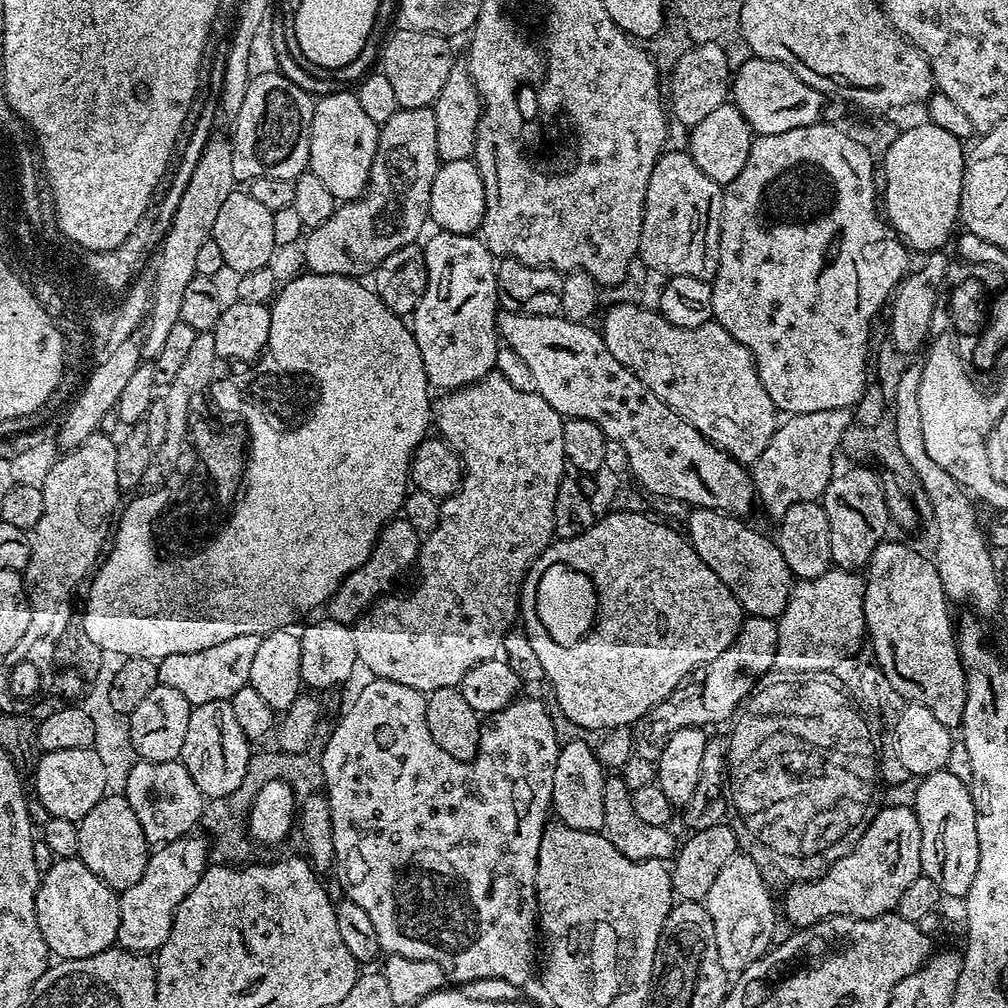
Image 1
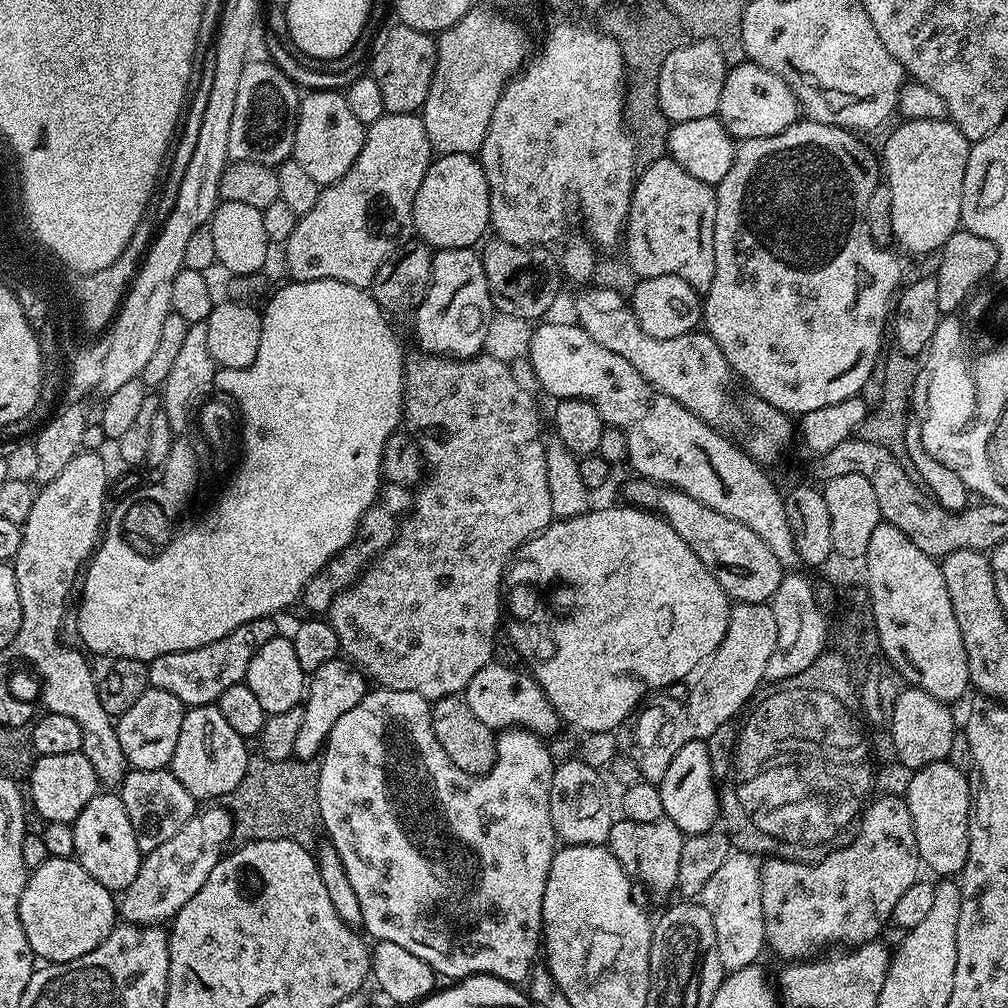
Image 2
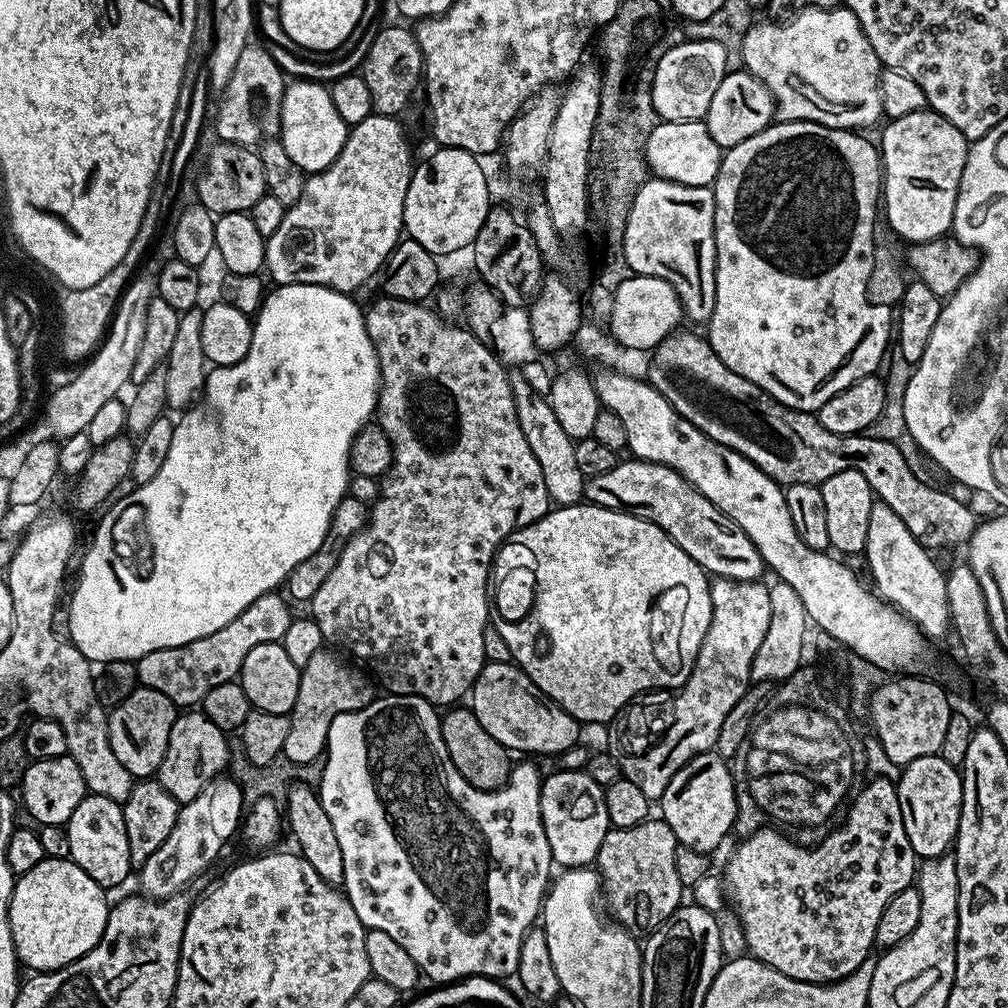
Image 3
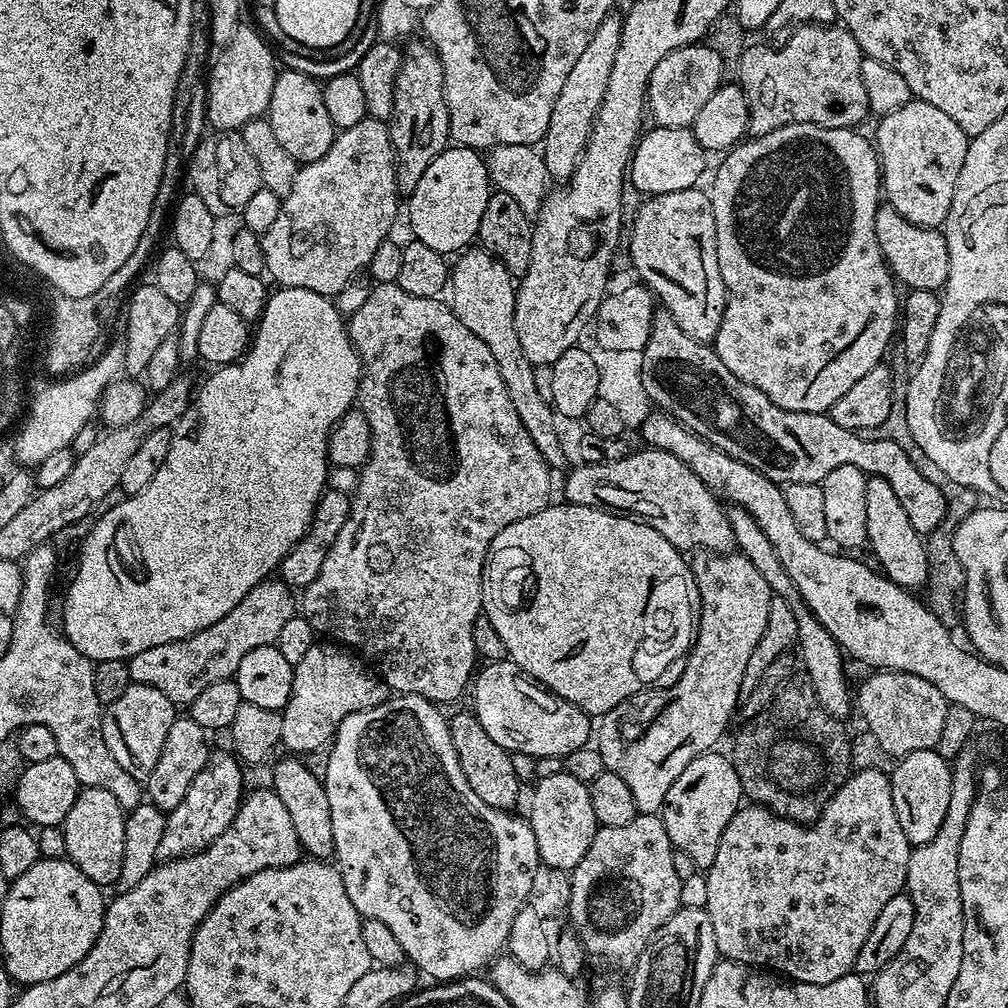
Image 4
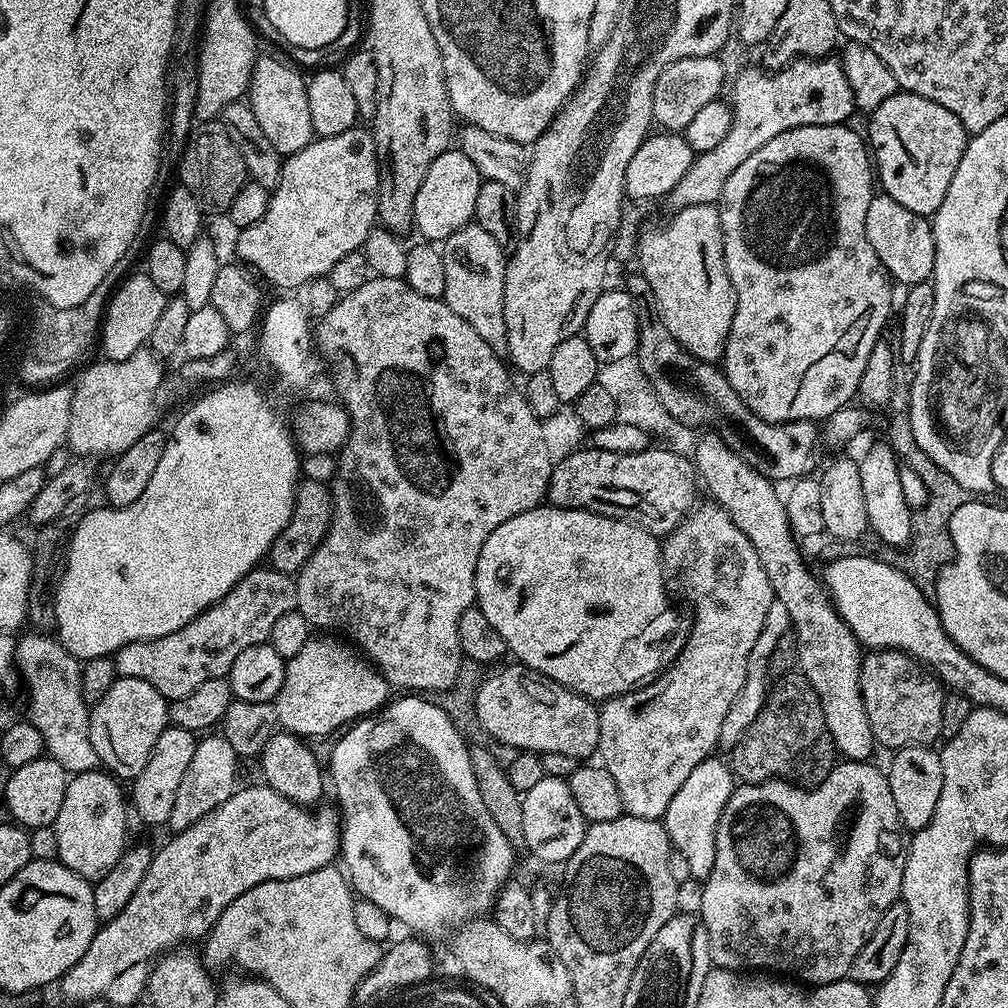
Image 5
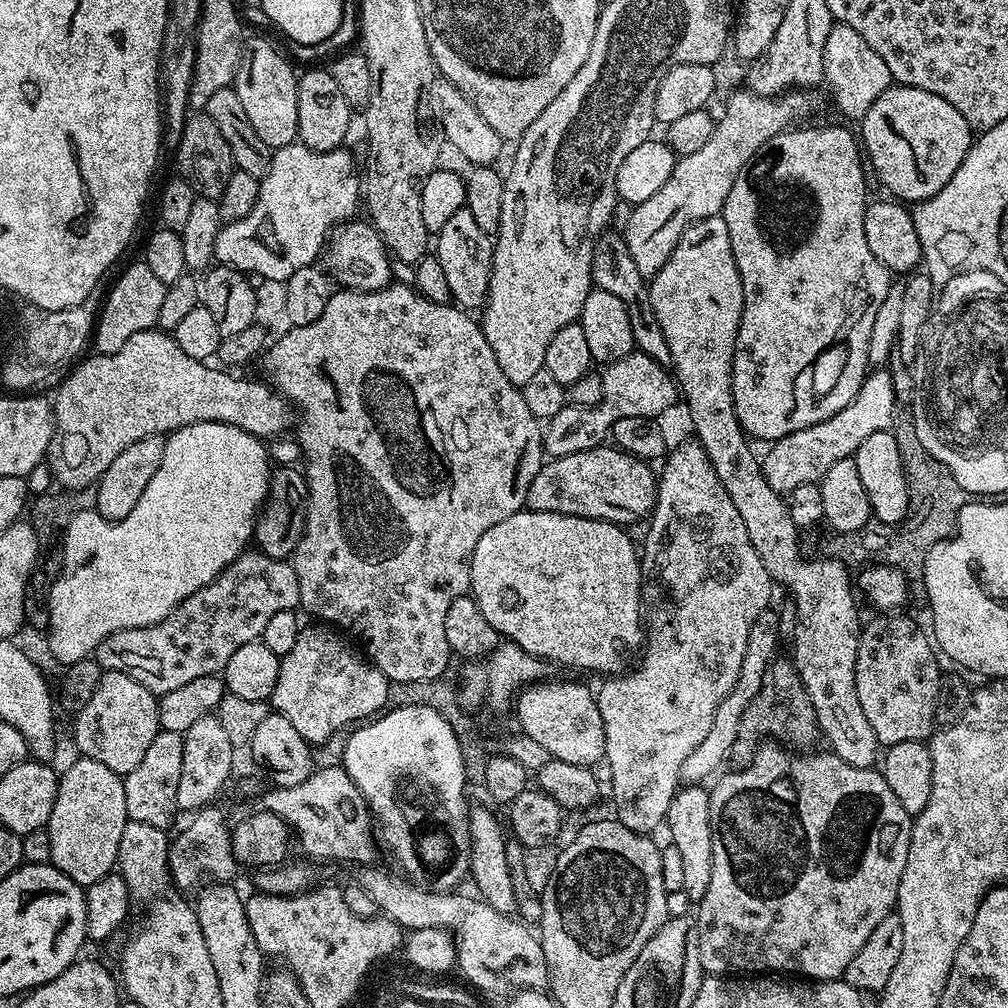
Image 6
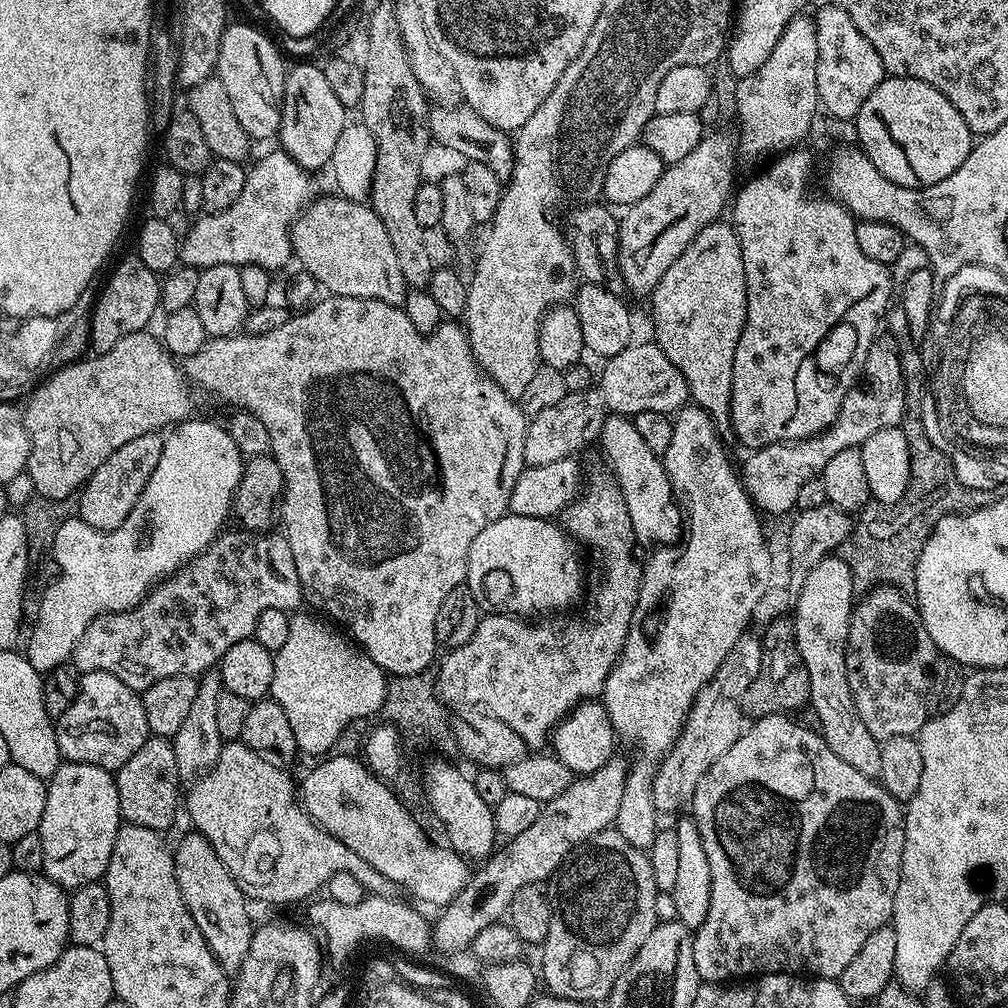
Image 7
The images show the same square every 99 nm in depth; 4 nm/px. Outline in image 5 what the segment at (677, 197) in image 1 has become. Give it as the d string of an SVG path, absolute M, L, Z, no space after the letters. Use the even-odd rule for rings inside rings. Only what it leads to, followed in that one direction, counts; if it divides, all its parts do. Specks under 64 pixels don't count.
M695 204L694 206L686 206L685 208L677 208L671 213L673 216L669 218L668 225L665 228L652 228L641 231L639 234L638 263L640 262L642 274L646 278L646 282L650 282L650 290L654 290L654 298L656 299L656 311L660 313L662 322L666 322L666 330L670 330L670 334L674 334L674 338L683 346L687 352L694 354L700 360L709 362L720 362L724 358L724 347L728 341L730 334L730 322L734 322L734 310L736 309L736 295L734 294L734 286L730 282L730 274L726 274L726 262L724 261L724 239L722 238L722 226L720 225L720 210L716 204Z

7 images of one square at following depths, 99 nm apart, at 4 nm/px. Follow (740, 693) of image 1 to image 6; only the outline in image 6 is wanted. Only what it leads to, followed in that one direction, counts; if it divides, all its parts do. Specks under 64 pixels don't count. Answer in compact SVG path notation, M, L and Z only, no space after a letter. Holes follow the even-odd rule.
M689 438L671 449L663 461L658 472L658 483L656 485L656 507L653 508L650 523L647 525L648 533L642 540L642 572L645 577L657 580L662 587L668 591L668 596L672 601L664 604L661 608L656 608L652 612L652 617L646 620L646 639L642 645L644 657L640 660L640 665L631 672L625 671L623 674L613 675L596 692L598 702L598 714L602 714L602 726L606 730L606 750L604 760L608 764L608 772L612 775L612 792L616 795L615 819L625 824L630 830L645 834L655 833L655 828L665 823L670 810L670 802L675 798L682 781L682 762L694 754L694 750L702 743L702 738L710 734L710 726L714 726L714 714L718 714L718 706L722 698L734 690L734 682L738 682L738 670L742 670L742 658L746 658L746 638L750 638L750 626L754 626L754 618L758 614L769 611L772 600L772 588L774 581L762 566L762 558L758 558L758 550L750 542L750 534L746 534L746 525L742 522L742 514L738 514L738 509L734 507L734 502L730 502L730 494L726 494L726 486L718 480L718 474L714 472L714 466L702 448L699 441Z

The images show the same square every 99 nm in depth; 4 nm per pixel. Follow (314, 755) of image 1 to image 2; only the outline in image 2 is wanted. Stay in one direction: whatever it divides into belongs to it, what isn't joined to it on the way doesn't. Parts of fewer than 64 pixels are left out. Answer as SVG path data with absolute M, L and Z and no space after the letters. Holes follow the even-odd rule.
M251 757L242 782L228 798L233 837L240 842L286 838L303 849L313 851L317 847L322 826L318 806L319 781L320 765L317 761Z

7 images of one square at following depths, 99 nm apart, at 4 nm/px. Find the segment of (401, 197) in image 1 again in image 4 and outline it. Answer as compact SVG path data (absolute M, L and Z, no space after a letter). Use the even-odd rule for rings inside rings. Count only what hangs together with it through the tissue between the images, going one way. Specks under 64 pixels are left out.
M365 118L358 126L337 131L332 145L318 159L297 167L294 186L290 186L290 194L280 201L278 219L260 236L267 275L272 275L277 285L286 288L305 288L329 298L336 297L359 277L356 275L383 246L396 220L396 199L396 155L387 123Z

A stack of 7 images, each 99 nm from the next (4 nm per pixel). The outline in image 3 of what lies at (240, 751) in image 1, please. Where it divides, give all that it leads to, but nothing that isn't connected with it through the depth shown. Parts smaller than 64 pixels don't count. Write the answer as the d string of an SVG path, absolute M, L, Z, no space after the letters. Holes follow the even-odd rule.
M184 710L174 722L174 730L170 730L170 742L166 746L166 754L156 771L155 779L182 806L188 804L206 787L215 776L221 775L229 767L229 737L210 718L200 710Z

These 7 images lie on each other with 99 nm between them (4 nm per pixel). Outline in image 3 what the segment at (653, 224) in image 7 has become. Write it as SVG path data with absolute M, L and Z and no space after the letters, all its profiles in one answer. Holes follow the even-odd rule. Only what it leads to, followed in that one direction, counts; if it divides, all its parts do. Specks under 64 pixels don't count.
M843 6L806 8L785 20L788 20L785 24L753 23L742 42L743 67L770 90L776 99L776 116L781 121L805 120L849 130L868 130L864 128L879 125L884 116L880 89L882 65L852 11Z

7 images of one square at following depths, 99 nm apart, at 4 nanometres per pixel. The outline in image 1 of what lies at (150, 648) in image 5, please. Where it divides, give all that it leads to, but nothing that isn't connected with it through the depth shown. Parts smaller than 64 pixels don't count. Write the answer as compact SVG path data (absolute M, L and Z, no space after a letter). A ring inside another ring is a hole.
M238 634L238 638L218 642L218 646L209 646L207 650L194 650L194 654L166 654L166 658L158 661L159 683L170 686L170 690L178 690L178 694L193 706L219 700L231 701L238 690L249 687L250 666L258 654L261 639L258 634Z

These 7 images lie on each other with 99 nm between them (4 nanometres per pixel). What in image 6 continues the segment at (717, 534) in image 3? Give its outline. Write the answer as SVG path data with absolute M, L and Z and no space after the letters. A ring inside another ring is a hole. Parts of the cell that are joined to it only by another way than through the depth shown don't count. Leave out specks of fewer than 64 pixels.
M615 446L552 458L534 474L526 508L529 512L608 520L621 526L629 526L635 520L647 521L656 507L658 476L652 468L649 461L640 460Z

